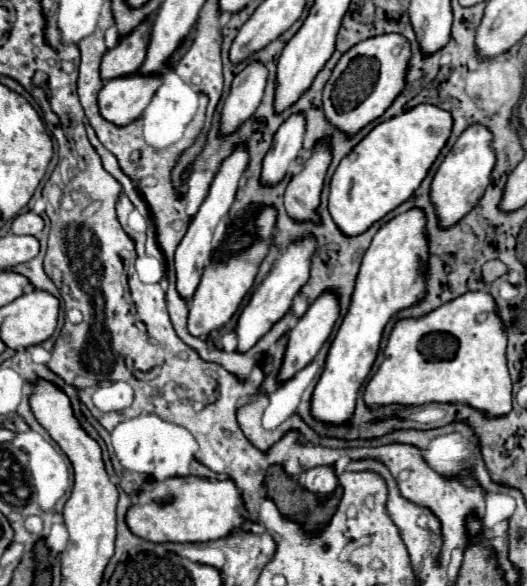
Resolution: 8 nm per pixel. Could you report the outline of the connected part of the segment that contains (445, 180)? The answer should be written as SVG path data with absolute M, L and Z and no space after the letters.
M474 124L466 128L460 136L460 140L452 146L452 150L446 154L444 162L440 164L432 184L430 184L430 200L438 214L440 228L450 228L456 222L460 222L480 200L486 186L490 184L490 172L496 164L496 156L490 146L492 134L480 124Z

